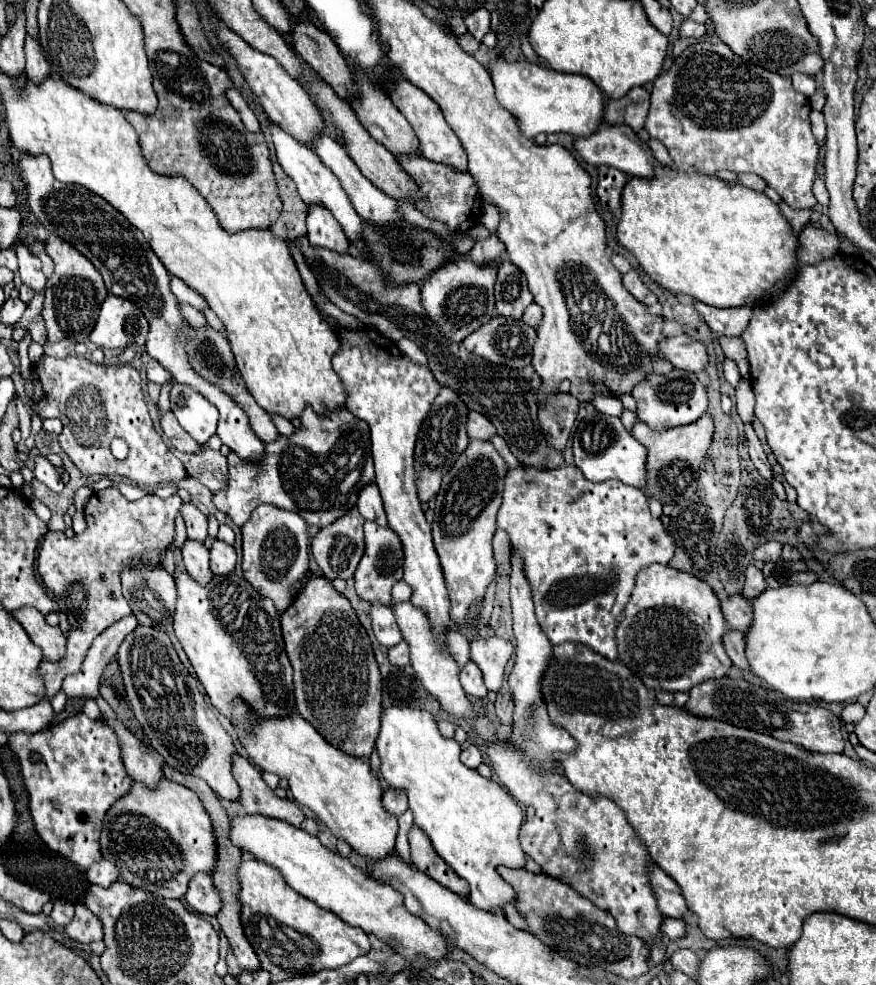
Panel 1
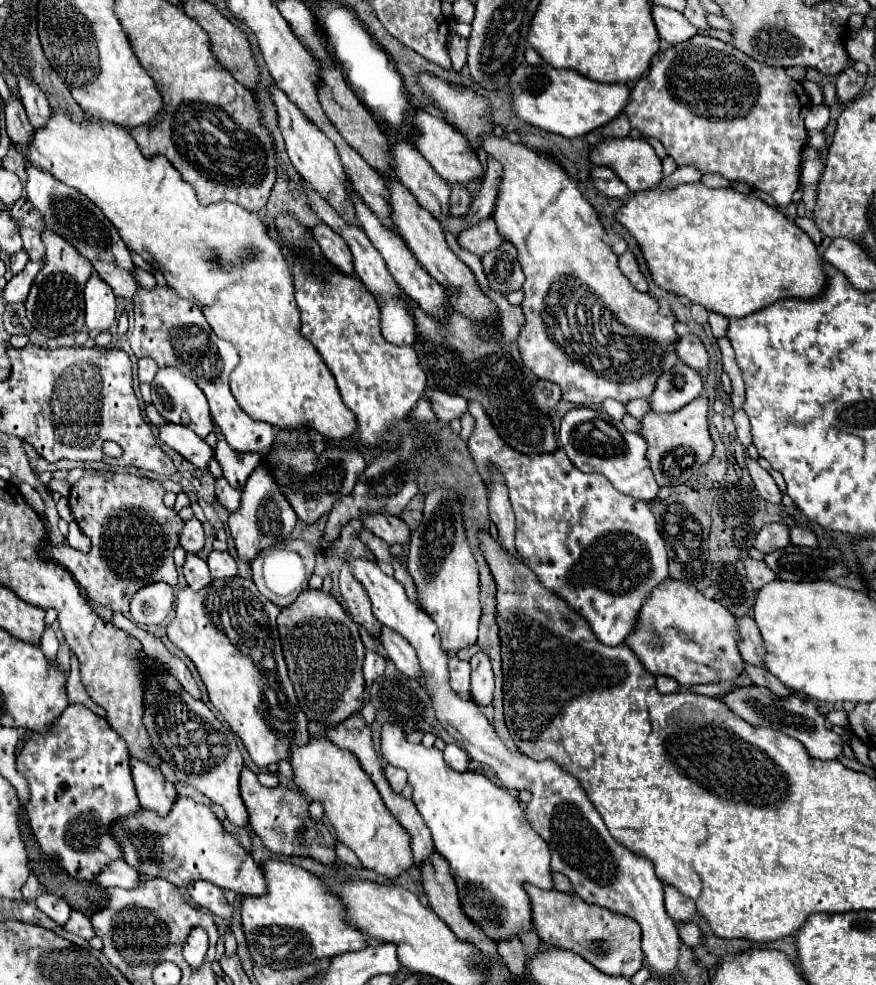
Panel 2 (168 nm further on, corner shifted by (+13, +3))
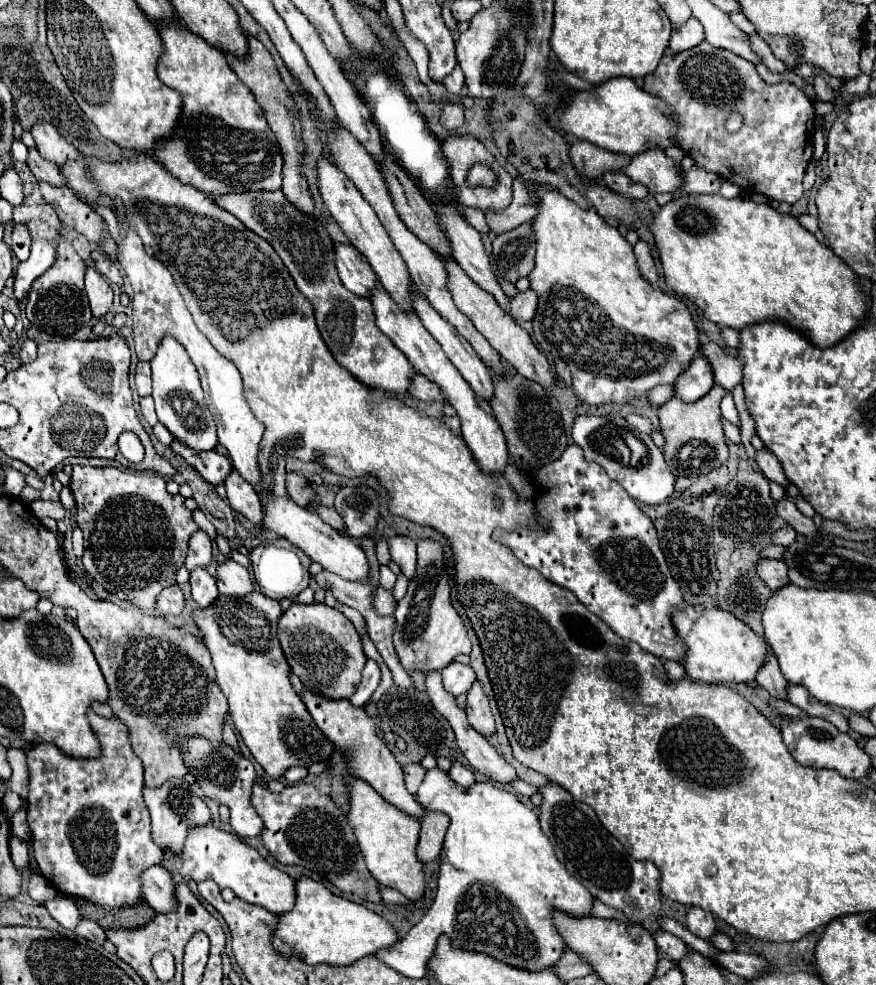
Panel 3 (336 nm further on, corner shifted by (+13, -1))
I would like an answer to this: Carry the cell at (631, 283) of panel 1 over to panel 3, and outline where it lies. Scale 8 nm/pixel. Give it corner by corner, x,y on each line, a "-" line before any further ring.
638,242
634,246
634,254
636,254
636,264
638,264
638,270
640,270
642,278
648,280
650,284
656,284
658,272
656,272
656,264
652,260
652,254
650,254
648,244
646,242

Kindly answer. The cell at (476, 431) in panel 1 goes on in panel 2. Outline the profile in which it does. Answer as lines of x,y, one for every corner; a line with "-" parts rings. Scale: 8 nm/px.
426,388
424,396
428,398
434,414
442,422
452,422
452,420
460,418
466,412
466,400
458,394
448,394
448,392
442,392
442,390

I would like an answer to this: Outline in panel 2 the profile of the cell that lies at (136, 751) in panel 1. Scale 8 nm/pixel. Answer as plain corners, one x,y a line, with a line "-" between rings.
132,758
132,776
140,806
144,810
156,812
158,816
166,816
178,798
174,784
170,784
160,770
152,770
148,764
136,758

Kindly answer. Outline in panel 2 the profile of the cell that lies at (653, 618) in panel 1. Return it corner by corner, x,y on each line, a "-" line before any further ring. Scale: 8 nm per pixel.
676,580
662,582
654,594
644,602
636,630
626,638
626,644
636,652
640,662
654,676
670,676
680,684
710,684
710,682
726,682
734,680
744,672
744,660
738,650
740,632
736,630
736,616
728,612
720,602
704,598
694,586
684,586

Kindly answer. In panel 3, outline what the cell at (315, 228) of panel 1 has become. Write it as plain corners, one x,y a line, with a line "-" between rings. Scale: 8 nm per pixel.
334,244
334,256
342,284
358,296
368,296
376,286
376,274
368,260
350,244

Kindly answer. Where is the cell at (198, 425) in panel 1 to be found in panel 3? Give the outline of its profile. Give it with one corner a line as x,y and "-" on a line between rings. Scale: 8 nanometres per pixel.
164,336
150,364
152,364
152,382
154,382
152,398
156,402
158,420
172,432
174,438
182,440
194,450
212,450
218,444
216,426
210,410
204,404
198,372
192,366
186,350
172,336

